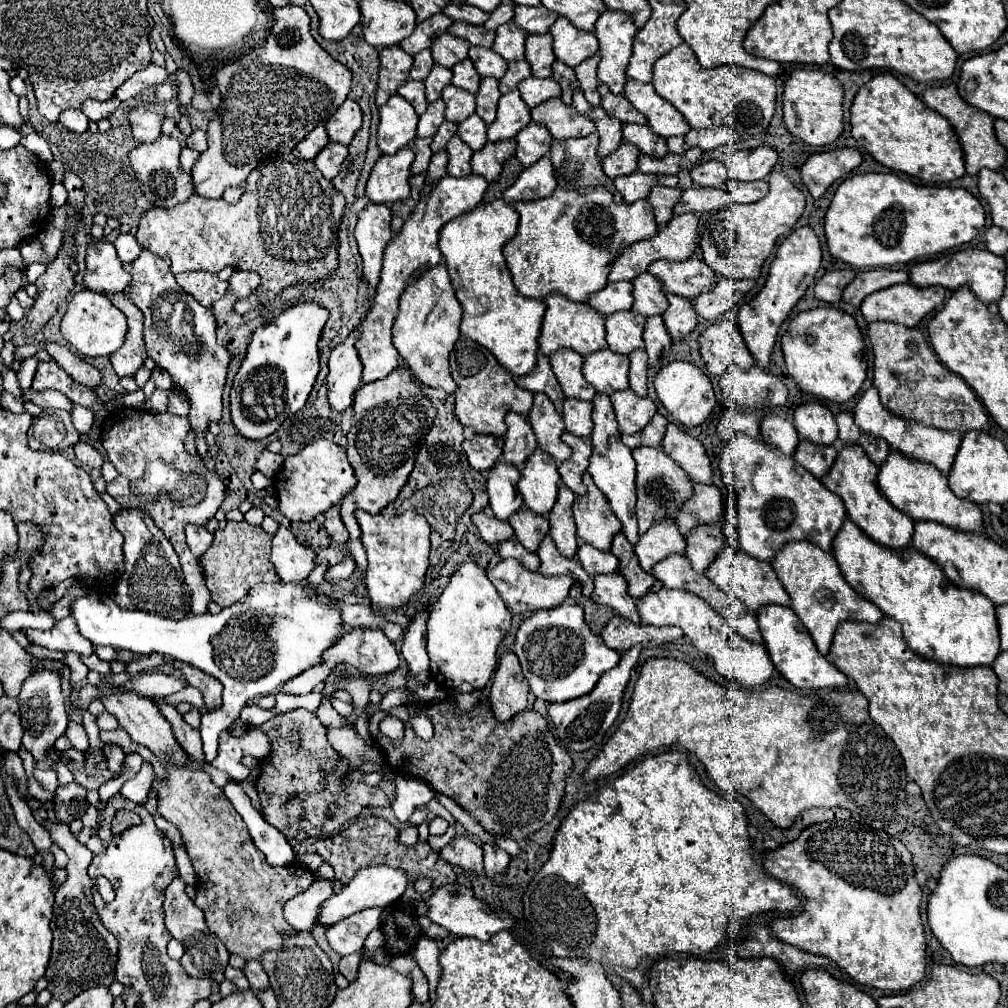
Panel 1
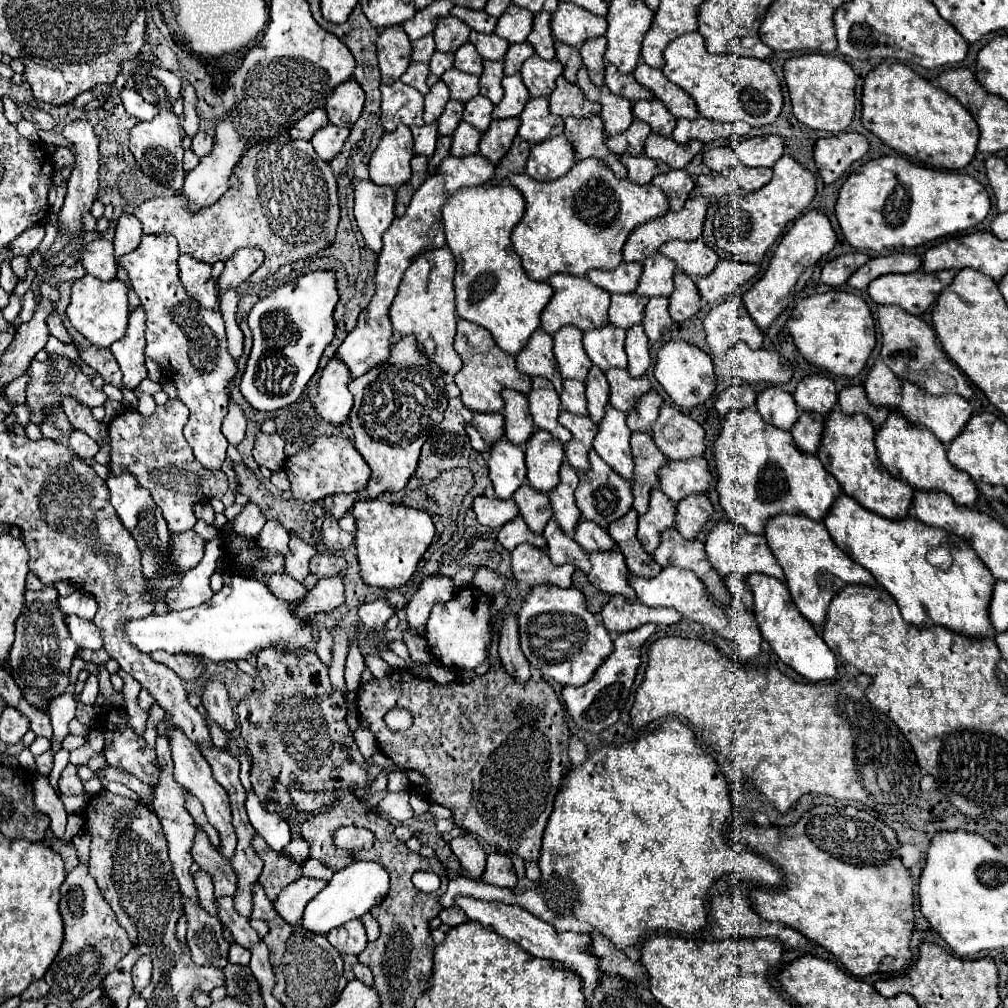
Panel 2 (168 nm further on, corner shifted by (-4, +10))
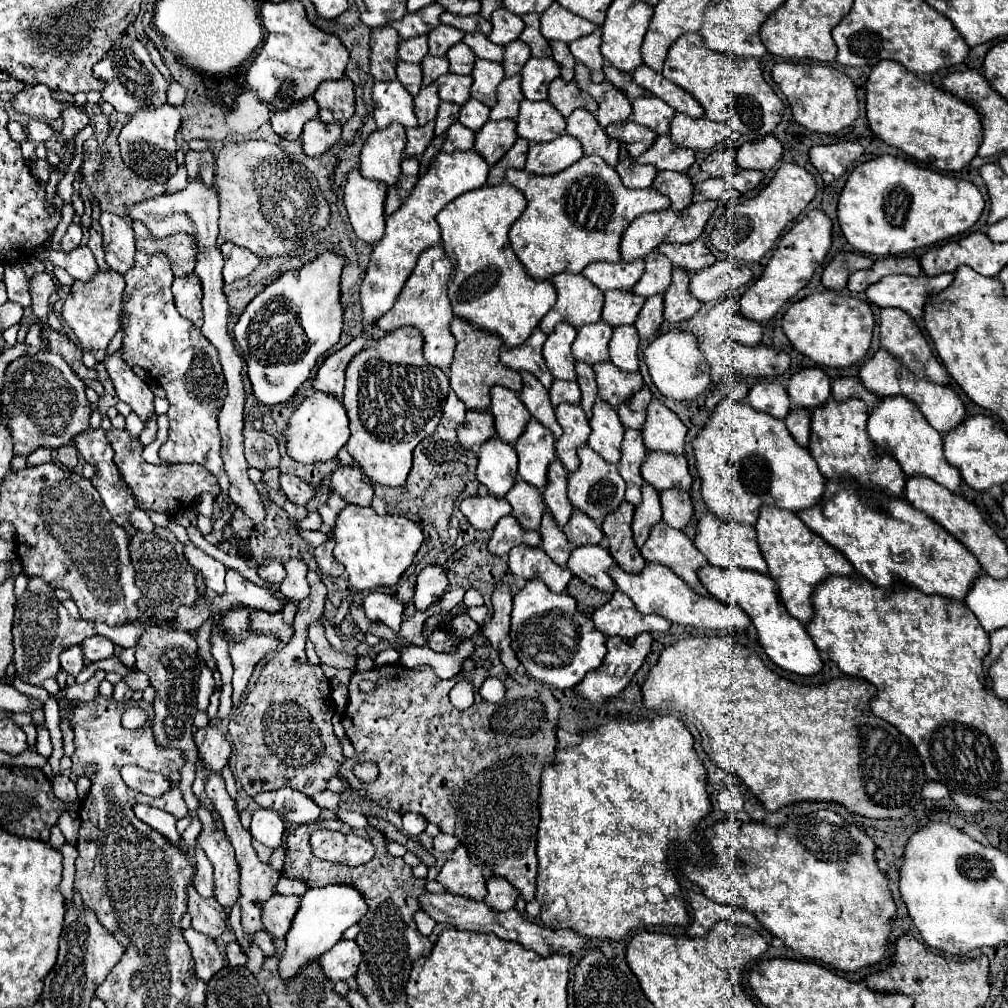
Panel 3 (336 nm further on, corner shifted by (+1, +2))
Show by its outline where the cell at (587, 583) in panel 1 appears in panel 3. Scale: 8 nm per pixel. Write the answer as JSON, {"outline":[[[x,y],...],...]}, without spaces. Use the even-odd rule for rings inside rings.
{"outline":[[[548,509],[544,511],[538,533],[542,535],[542,549],[550,555],[550,559],[556,561],[558,565],[566,565],[566,561],[570,557],[570,543],[568,543],[564,531],[552,519]]]}

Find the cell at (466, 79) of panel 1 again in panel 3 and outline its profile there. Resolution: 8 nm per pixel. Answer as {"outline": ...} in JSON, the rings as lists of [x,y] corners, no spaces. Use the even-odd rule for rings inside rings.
{"outline":[[[458,43],[458,45],[448,49],[446,59],[450,61],[450,71],[452,73],[456,73],[456,75],[470,75],[472,67],[474,67],[474,61],[476,61],[476,55],[472,53],[472,49],[468,45]]]}

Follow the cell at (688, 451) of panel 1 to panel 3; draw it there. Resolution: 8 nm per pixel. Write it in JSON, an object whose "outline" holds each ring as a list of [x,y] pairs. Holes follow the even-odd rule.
{"outline":[[[650,401],[650,405],[646,407],[646,419],[642,423],[642,437],[646,449],[660,449],[666,453],[682,455],[686,431],[686,425],[662,401]]]}

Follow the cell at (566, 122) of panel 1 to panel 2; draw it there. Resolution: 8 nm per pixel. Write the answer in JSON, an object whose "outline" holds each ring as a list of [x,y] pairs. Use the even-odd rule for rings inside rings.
{"outline":[[[565,77],[557,79],[555,91],[549,95],[549,109],[553,115],[559,115],[563,119],[567,117],[591,117],[599,115],[601,107],[597,103],[591,103],[583,97],[577,85],[565,81]]]}

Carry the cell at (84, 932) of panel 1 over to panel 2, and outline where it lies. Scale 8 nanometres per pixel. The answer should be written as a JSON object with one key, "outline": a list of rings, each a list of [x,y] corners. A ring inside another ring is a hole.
{"outline":[[[79,863],[73,871],[69,871],[59,891],[59,911],[65,925],[65,939],[57,957],[45,973],[45,981],[53,997],[57,997],[61,1003],[71,1003],[99,987],[133,945],[127,933],[119,927],[117,917],[103,899],[99,887],[95,885],[95,879],[91,879],[87,863]]]}

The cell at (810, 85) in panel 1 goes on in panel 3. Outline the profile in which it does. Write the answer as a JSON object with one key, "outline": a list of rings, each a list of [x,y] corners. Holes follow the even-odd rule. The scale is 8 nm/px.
{"outline":[[[776,63],[772,67],[772,79],[786,95],[794,119],[810,131],[838,133],[852,125],[860,113],[854,81],[838,69],[824,65],[802,65],[802,63]]]}

